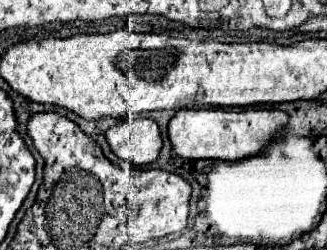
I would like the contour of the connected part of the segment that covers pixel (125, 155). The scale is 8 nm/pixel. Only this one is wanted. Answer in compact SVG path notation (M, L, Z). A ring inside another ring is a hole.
M130 117L106 131L106 141L114 155L134 165L148 165L158 159L162 139L154 119Z

